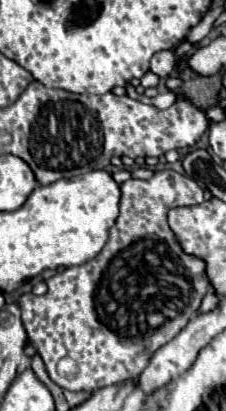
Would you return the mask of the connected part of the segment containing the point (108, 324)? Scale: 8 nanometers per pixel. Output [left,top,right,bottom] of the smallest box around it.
[19,170,209,392]

